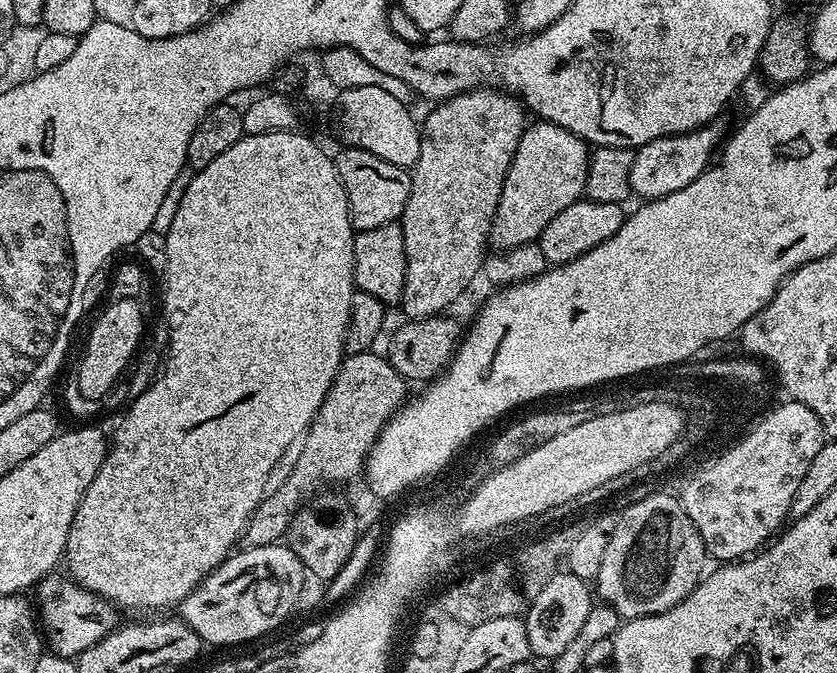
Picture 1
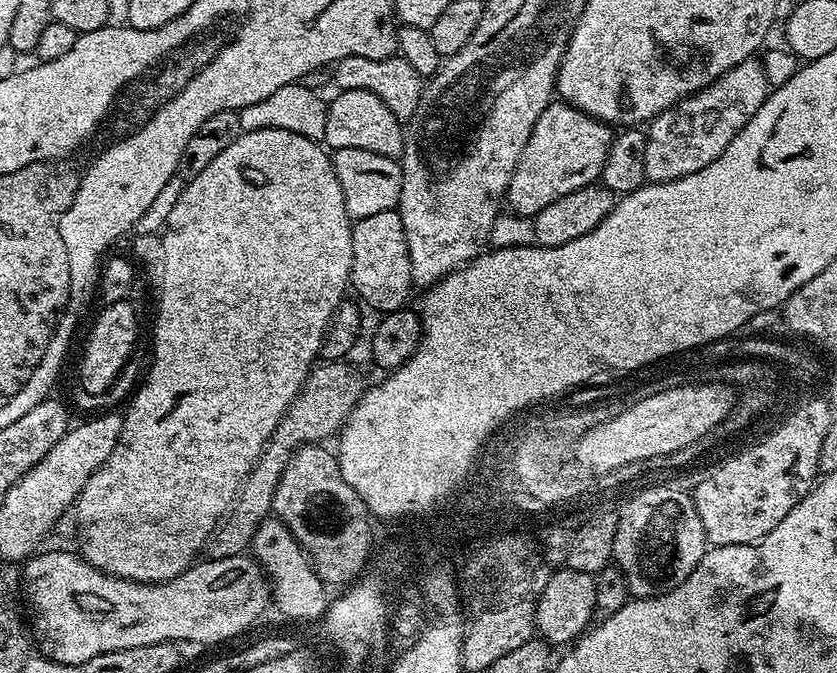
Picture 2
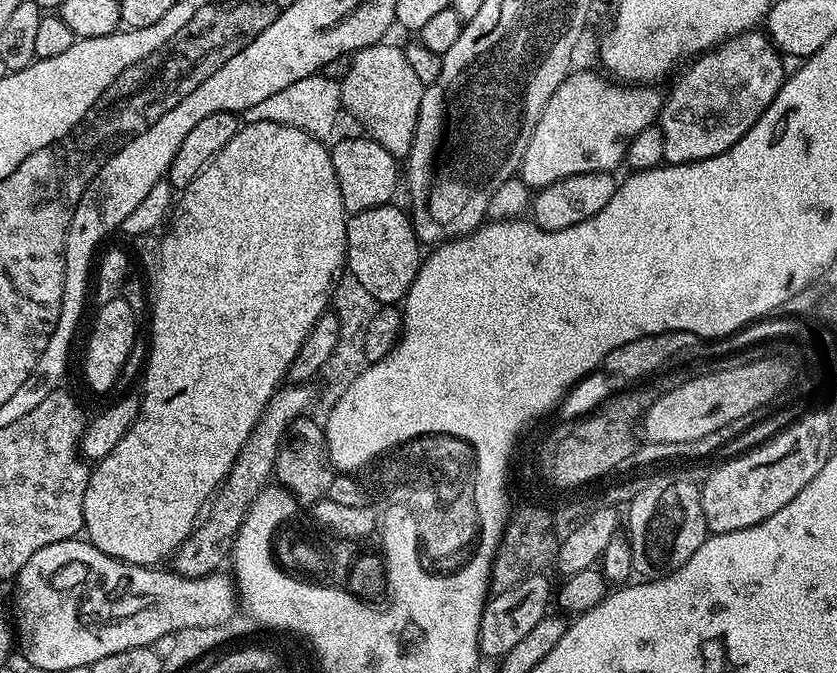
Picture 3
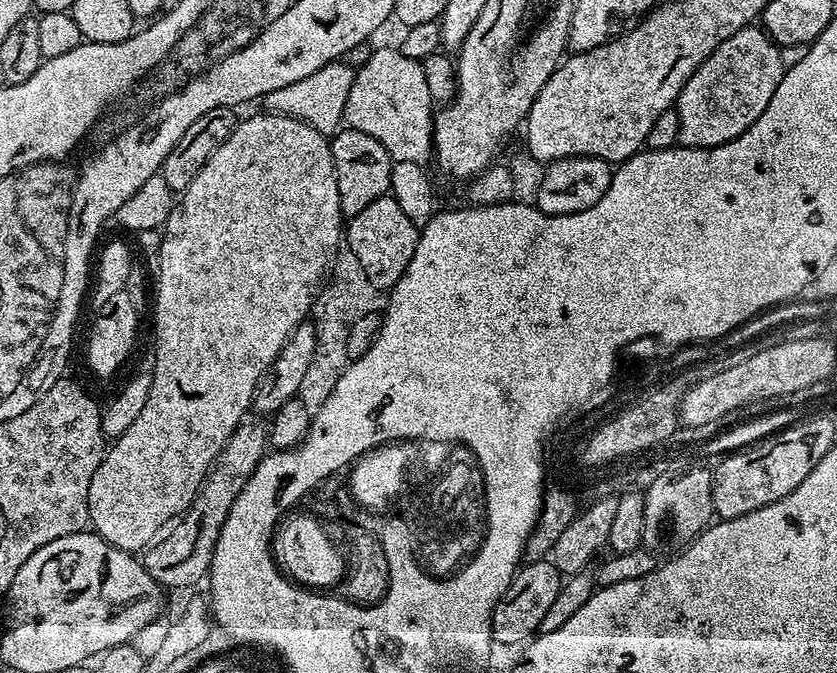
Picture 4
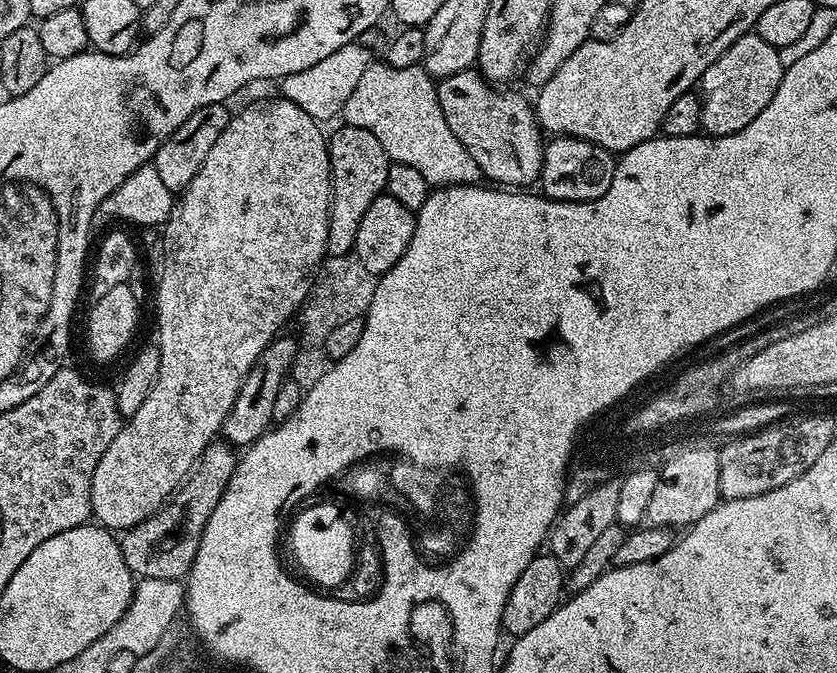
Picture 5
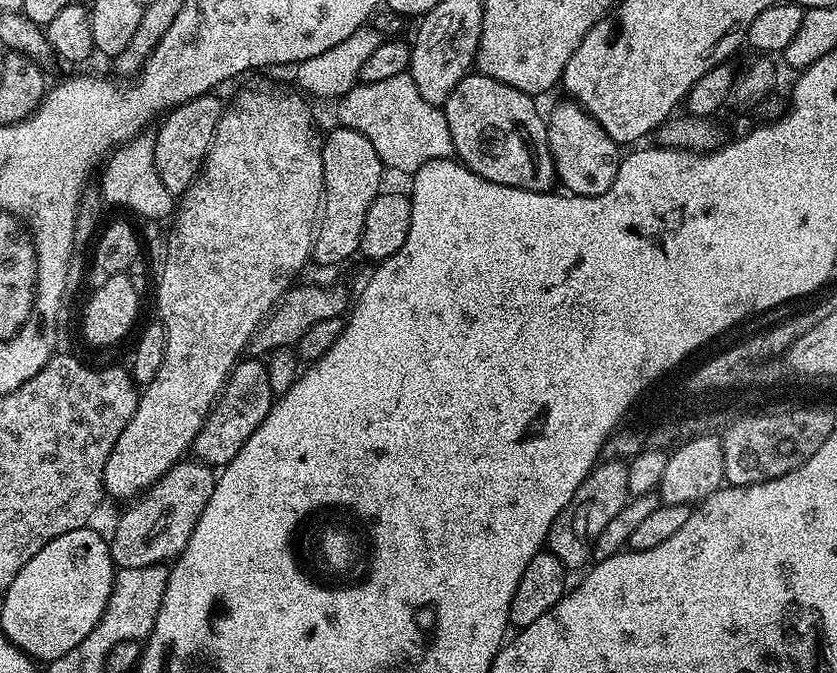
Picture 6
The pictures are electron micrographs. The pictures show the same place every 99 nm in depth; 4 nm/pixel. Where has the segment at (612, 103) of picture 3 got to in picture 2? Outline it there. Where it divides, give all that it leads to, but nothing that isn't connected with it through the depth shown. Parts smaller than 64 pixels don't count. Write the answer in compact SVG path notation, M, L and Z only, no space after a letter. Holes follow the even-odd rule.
M548 104L546 110L542 110L538 122L534 122L534 130L514 166L514 174L510 178L506 193L507 207L519 216L534 218L539 212L546 210L550 202L558 202L558 198L570 194L570 190L582 190L582 186L597 183L602 174L602 166L606 166L606 154L612 145L613 135L613 129L603 120L596 120L570 104Z

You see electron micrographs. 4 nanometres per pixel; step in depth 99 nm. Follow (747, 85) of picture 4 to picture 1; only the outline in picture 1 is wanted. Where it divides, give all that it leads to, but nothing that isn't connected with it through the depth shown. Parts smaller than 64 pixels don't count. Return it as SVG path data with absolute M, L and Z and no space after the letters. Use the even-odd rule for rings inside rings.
M713 122L693 132L656 138L654 141L638 148L633 153L634 163L630 168L631 193L634 196L640 196L639 199L647 202L682 190L683 187L696 181L709 167L714 153L723 139L724 133L722 134L718 125L719 123Z

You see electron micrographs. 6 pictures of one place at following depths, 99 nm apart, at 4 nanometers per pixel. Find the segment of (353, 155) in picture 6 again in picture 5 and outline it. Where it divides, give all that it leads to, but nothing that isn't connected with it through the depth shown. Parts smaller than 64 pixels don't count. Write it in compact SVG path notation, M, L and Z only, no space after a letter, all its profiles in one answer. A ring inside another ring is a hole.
M344 124L328 140L328 157L332 167L332 207L328 210L329 257L346 255L356 247L358 226L370 210L370 202L378 198L387 188L390 161L382 142L358 126Z

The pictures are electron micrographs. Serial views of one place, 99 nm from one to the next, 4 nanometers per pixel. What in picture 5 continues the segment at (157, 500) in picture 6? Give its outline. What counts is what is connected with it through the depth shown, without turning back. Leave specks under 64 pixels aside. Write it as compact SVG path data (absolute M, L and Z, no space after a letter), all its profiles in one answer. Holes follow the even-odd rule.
M213 440L212 445L200 457L198 467L172 493L168 503L162 505L153 516L146 518L138 526L127 529L119 537L122 558L126 558L126 566L130 566L133 577L141 580L170 578L178 581L187 577L194 556L198 554L198 544L202 542L206 522L210 522L210 514L214 514L214 506L218 506L226 486L230 486L237 459L237 449L227 440Z

